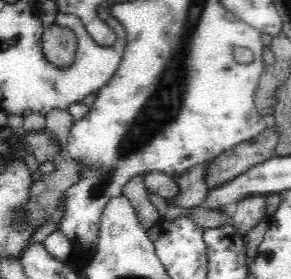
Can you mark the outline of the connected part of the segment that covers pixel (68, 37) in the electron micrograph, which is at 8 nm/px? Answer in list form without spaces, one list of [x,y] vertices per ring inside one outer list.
[[[55,21],[43,30],[41,42],[44,56],[57,68],[67,68],[73,62],[77,52],[77,37],[70,28]]]

